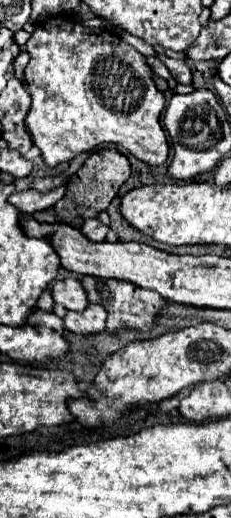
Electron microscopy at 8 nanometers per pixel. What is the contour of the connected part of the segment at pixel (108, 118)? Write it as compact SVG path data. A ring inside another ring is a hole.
M47 17L39 21L25 47L31 55L31 61L25 69L25 83L33 99L25 117L25 129L29 131L33 145L41 149L41 157L47 165L55 167L57 163L73 159L81 151L107 143L125 147L131 155L149 165L165 163L169 155L169 143L159 123L165 97L153 81L153 69L149 67L145 55L111 31L83 27L81 23L65 17Z

